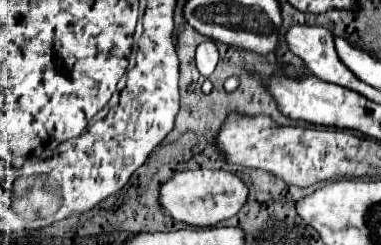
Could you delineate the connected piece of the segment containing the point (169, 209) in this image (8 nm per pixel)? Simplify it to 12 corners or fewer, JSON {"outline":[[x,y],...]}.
{"outline":[[221,169],[177,173],[159,205],[175,221],[211,227],[237,215],[243,181]]}

